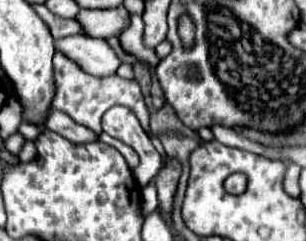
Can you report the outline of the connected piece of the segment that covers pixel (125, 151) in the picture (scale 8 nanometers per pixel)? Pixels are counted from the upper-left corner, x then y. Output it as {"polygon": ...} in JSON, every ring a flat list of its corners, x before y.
{"polygon":[[101,133,101,135,99,135,99,141,113,145,113,147,115,147,115,149,117,149,123,155,131,170,135,169,139,165,140,161,137,153,128,145,117,139,113,139,113,137,109,137,107,133]]}

